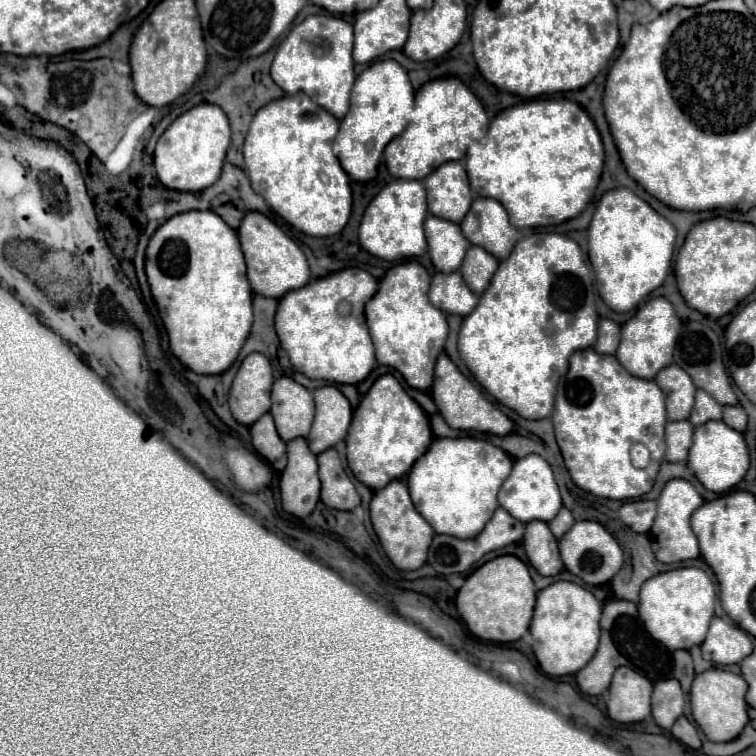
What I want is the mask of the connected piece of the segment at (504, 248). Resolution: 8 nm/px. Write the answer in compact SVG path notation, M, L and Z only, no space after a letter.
M477 198L463 218L461 230L471 244L483 246L497 260L507 258L519 240L519 230L511 226L507 210L493 198Z

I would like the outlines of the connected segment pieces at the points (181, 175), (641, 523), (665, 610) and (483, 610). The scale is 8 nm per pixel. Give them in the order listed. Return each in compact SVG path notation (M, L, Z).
M199 104L181 114L159 138L153 154L156 177L165 188L201 192L219 180L229 144L231 128L225 112L215 104Z
M637 500L627 502L619 508L619 518L633 530L633 532L649 532L655 520L655 502L653 500Z
M677 568L649 578L641 586L639 618L647 632L673 650L689 650L703 642L715 606L715 584L701 568Z
M497 556L467 578L457 594L457 610L475 636L491 642L515 642L529 630L535 596L537 588L527 566L515 556Z

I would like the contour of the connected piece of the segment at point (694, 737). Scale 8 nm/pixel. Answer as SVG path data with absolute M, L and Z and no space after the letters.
M681 716L681 718L675 722L675 726L671 728L671 734L673 734L677 740L681 740L683 744L687 744L689 748L693 748L693 750L699 750L699 748L701 748L701 738L699 738L699 734L697 734L697 728L695 728L693 724L689 724L689 720L687 720L685 716Z

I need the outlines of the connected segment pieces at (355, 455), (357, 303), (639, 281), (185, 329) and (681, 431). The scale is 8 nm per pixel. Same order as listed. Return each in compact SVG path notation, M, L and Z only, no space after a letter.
M385 374L377 378L353 412L353 420L345 438L347 462L359 482L379 490L387 486L387 482L405 476L415 460L425 454L431 442L433 432L429 426L429 416L413 398L409 398L409 394L391 374Z
M347 268L335 274L329 274L325 278L311 280L307 286L285 294L279 300L275 330L293 368L313 380L329 380L335 384L363 382L375 366L375 348L365 324L365 304L373 298L373 294L377 292L377 286L379 286L377 278L373 278L369 272L361 268Z
M613 188L603 194L587 232L589 260L595 270L597 288L611 310L629 312L637 308L665 282L671 268L677 230L629 188Z
M211 210L181 212L169 218L151 236L145 252L145 272L169 336L171 352L195 374L223 374L239 356L239 350L245 344L253 322L253 292L247 282L245 260L235 229L227 226Z
M667 422L665 428L665 444L667 444L667 462L685 462L687 452L691 448L693 426L691 422Z

